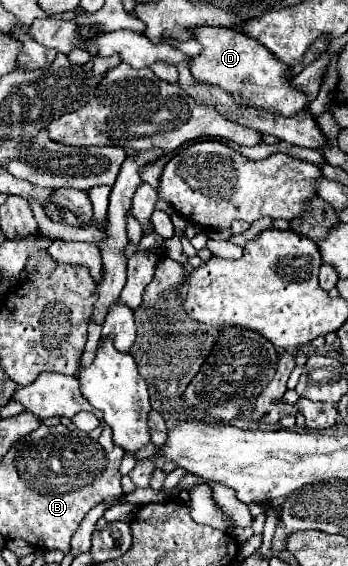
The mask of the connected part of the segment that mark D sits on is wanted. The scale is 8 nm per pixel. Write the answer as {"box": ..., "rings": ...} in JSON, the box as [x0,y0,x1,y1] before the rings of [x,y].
{"box":[191,27,305,115],"rings":[[[193,27],[191,35],[201,43],[201,53],[195,55],[191,63],[191,75],[197,83],[215,85],[227,91],[241,107],[257,107],[281,115],[293,115],[305,109],[305,95],[289,87],[289,79],[285,77],[289,67],[257,39],[225,27]]]}

